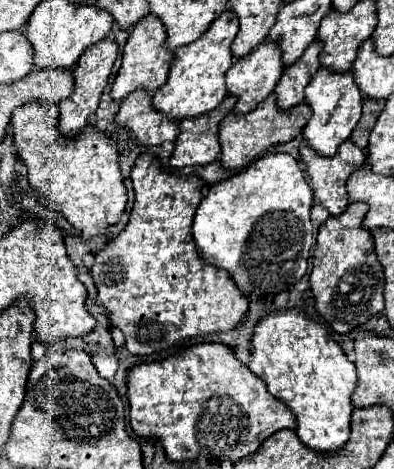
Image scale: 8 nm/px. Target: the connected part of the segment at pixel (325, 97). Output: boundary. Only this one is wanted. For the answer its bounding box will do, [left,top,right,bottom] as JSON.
[302,68,362,156]

